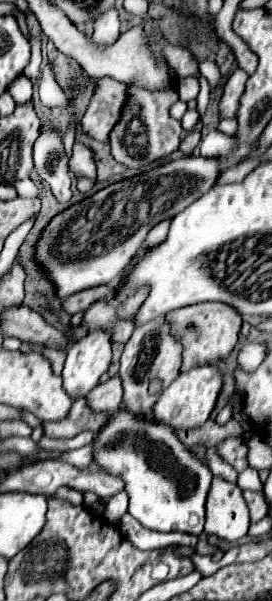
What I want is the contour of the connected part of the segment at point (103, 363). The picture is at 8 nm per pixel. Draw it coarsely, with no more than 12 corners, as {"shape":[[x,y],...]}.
{"shape":[[111,338],[77,340],[63,366],[63,390],[85,398],[111,364]]}

